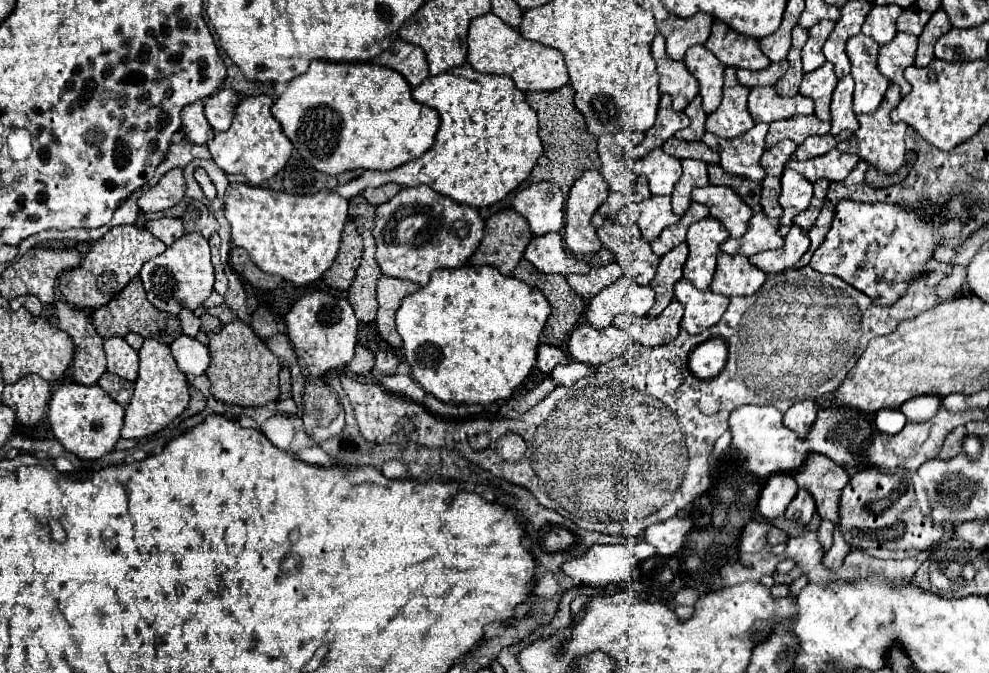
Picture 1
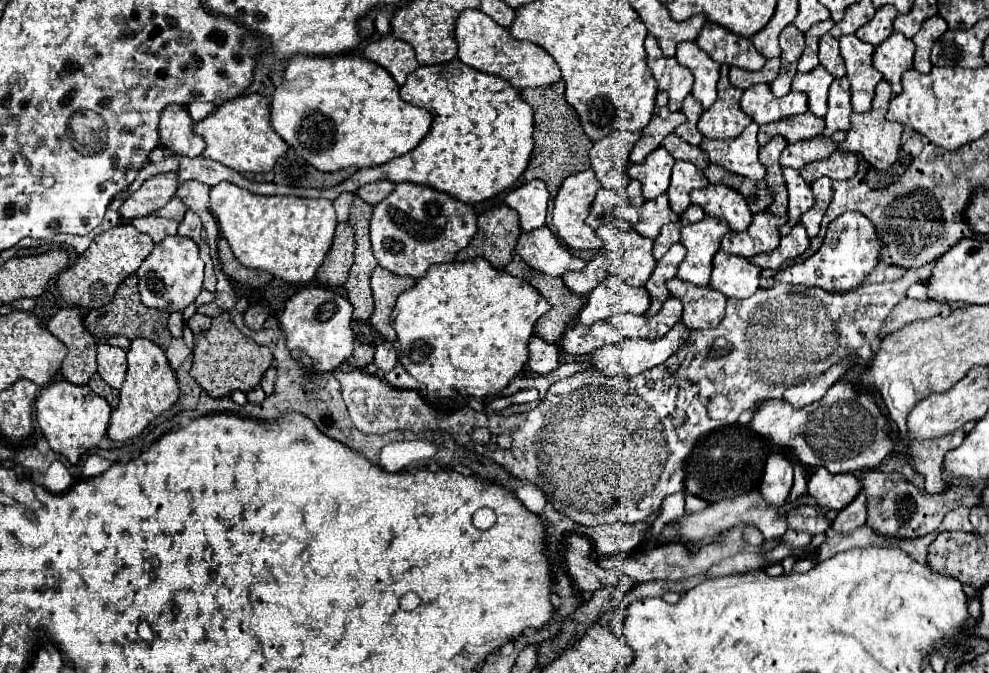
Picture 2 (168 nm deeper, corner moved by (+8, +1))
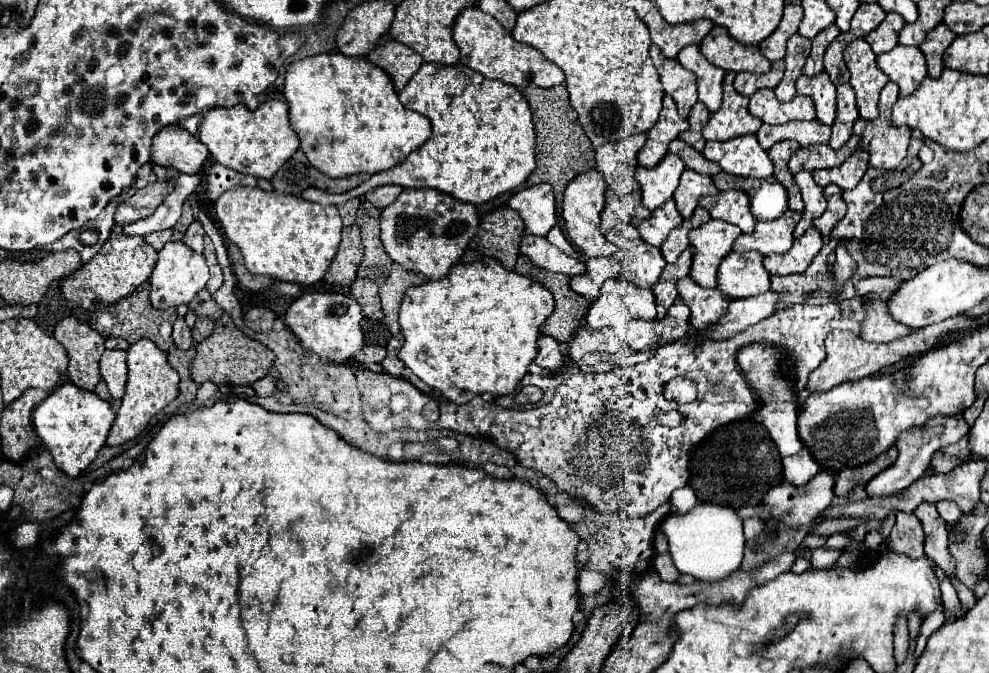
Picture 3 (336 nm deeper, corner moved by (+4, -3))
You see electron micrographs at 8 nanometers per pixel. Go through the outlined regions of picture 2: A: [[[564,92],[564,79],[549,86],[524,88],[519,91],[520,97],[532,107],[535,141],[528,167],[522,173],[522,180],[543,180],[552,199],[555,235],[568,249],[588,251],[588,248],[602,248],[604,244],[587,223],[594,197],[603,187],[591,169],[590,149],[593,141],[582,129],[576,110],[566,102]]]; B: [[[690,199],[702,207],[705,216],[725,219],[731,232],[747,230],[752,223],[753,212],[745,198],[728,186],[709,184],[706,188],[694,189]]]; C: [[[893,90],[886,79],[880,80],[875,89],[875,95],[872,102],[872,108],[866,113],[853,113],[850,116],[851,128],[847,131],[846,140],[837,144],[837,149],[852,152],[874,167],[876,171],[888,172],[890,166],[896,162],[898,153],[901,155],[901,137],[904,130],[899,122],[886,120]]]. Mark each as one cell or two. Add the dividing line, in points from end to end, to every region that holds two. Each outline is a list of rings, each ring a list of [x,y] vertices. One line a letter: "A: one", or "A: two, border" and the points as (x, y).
A: two, border (590, 169), (570, 173), (561, 182), (552, 200)
B: one
C: one

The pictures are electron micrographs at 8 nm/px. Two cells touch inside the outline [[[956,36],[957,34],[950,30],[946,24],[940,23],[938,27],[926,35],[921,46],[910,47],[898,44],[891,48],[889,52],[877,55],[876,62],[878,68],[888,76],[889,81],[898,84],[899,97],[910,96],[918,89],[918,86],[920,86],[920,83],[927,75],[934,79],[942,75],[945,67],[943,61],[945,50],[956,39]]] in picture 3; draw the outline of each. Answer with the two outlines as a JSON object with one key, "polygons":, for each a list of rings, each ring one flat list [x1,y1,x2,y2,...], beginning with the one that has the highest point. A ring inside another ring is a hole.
{"polygons":[[[940,23,938,27,931,30,922,45,920,50,924,53,927,63,927,75,930,78,938,78,944,71,943,57,945,50,950,46,952,41,956,39,955,34,946,24]],[[898,44,891,48,889,52,877,55,876,62,878,68,888,76,889,81,898,84,899,86,899,97,910,96,914,93,920,83,927,76,927,63,926,57,920,47,910,47]]]}

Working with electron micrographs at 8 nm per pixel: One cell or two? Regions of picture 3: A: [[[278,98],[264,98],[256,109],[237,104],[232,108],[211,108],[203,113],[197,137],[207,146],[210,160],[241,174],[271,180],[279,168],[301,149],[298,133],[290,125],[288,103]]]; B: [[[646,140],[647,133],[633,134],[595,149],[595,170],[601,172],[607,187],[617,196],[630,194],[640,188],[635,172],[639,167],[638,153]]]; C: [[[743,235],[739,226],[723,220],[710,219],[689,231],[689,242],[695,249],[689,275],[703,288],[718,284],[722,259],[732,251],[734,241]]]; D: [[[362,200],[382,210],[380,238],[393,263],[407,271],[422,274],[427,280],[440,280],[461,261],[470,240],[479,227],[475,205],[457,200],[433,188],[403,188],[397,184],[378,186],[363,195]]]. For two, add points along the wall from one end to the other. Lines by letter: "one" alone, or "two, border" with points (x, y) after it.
A: one
B: one
C: one
D: two, border (405, 189), (394, 201), (382, 210)

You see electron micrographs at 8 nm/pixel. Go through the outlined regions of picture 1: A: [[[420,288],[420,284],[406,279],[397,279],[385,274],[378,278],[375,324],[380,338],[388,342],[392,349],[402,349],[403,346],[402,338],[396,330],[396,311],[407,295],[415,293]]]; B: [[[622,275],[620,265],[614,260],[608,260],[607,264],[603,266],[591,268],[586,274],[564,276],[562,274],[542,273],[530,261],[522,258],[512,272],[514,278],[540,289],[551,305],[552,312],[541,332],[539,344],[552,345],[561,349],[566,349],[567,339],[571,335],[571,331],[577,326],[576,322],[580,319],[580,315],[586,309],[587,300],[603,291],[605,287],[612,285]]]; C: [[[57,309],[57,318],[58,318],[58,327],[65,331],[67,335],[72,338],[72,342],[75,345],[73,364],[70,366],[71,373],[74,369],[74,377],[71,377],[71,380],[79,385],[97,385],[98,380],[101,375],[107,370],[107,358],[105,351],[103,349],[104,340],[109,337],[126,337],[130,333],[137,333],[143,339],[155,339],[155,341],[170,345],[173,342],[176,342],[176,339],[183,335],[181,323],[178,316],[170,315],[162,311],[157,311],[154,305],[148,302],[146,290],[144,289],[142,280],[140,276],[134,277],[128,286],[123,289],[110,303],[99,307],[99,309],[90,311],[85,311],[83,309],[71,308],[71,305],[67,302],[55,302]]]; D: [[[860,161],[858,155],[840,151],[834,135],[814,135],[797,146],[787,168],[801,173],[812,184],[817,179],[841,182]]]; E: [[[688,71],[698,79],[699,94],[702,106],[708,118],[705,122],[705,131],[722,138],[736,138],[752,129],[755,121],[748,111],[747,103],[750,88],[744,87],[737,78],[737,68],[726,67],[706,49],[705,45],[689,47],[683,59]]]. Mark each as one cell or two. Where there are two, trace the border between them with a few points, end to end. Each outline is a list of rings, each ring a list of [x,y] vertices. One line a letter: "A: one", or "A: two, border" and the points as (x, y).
A: one
B: two, border (566, 276), (567, 282), (587, 299)
C: two, border (90, 313), (90, 321), (95, 331), (103, 340)
D: two, border (836, 148), (831, 148), (824, 154), (813, 156), (806, 160), (792, 158)
E: two, border (726, 67), (723, 73), (722, 98), (717, 107), (708, 114)

